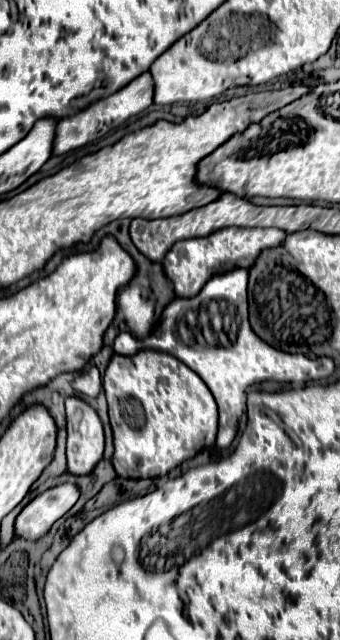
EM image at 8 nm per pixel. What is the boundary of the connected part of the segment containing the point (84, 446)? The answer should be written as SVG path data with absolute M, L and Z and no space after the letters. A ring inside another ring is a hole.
M67 398L65 408L67 408L67 466L69 466L69 472L89 474L95 468L95 464L103 458L105 436L103 436L101 418L95 412L95 408L83 402L81 398Z

